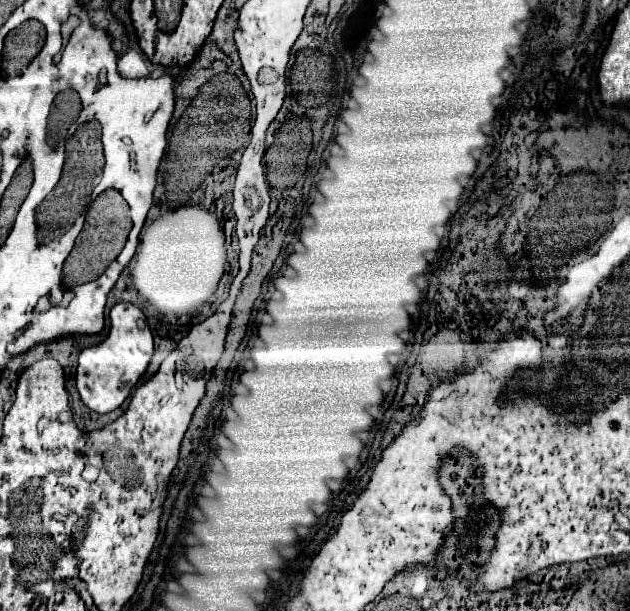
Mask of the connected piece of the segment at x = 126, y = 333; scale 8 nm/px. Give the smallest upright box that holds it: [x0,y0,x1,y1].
[76,303,154,415]

